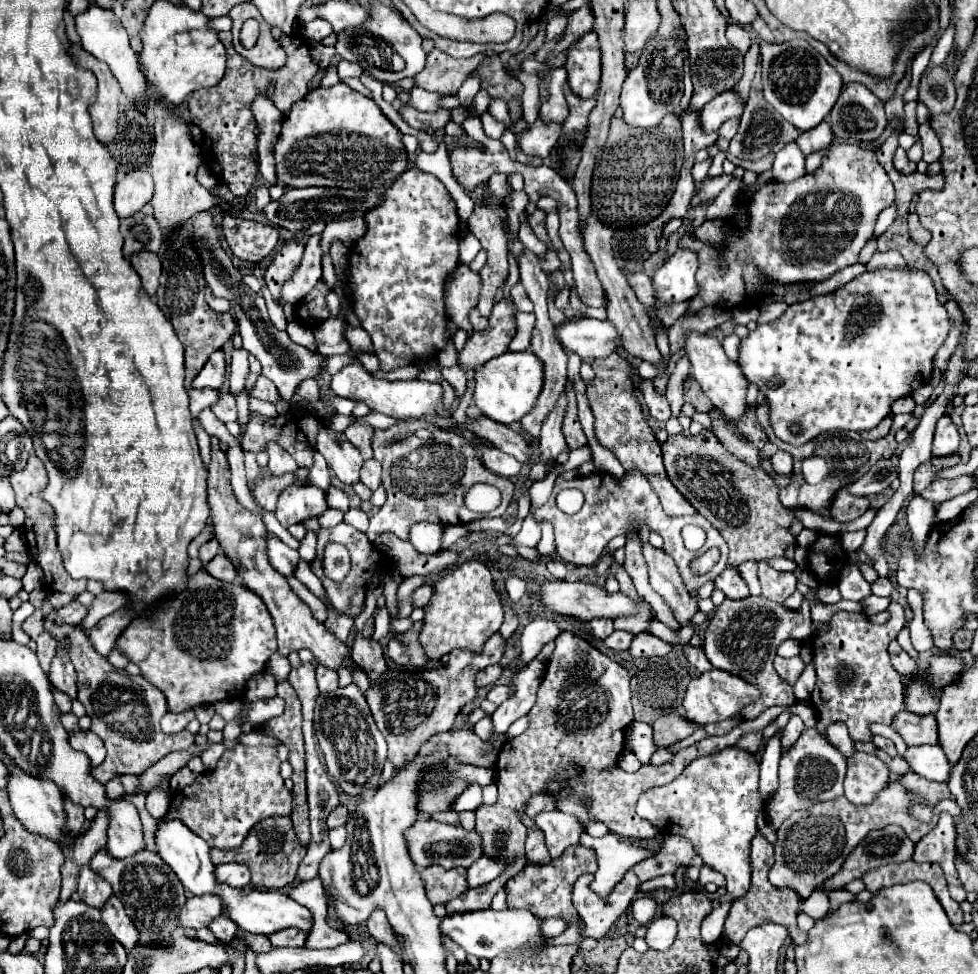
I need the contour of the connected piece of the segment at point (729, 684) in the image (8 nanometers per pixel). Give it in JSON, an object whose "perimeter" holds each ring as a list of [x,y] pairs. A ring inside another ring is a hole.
{"perimeter":[[[712,668],[710,672],[704,672],[700,678],[694,678],[688,684],[686,696],[682,700],[682,716],[694,724],[712,724],[712,722],[722,722],[726,718],[732,718],[736,714],[740,714],[742,706],[754,702],[758,698],[758,688],[750,686],[748,682],[744,682],[742,678],[736,678],[732,674],[726,674],[724,670],[716,670]]]}

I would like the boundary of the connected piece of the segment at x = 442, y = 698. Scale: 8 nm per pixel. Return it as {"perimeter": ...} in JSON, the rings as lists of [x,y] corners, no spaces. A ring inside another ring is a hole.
{"perimeter":[[[494,634],[486,646],[482,654],[472,654],[468,650],[454,650],[450,654],[450,664],[446,668],[422,668],[422,670],[402,670],[400,666],[396,668],[388,668],[386,674],[382,674],[380,682],[370,682],[370,688],[366,690],[366,702],[370,706],[370,712],[376,720],[378,730],[384,734],[386,742],[388,742],[388,760],[394,762],[394,766],[402,766],[404,762],[412,760],[420,746],[432,736],[432,734],[440,734],[440,732],[448,732],[456,720],[456,716],[460,714],[460,710],[474,700],[474,696],[478,694],[478,688],[474,684],[474,676],[476,672],[484,670],[490,664],[498,664],[500,658],[504,656],[504,648],[506,648],[506,640],[500,634]]]}

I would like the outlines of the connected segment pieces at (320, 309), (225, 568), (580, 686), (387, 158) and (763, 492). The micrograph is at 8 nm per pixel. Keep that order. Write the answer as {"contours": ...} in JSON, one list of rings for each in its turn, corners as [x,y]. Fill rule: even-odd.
{"contours":[[[[318,280],[318,284],[300,300],[294,304],[294,314],[296,320],[300,320],[302,324],[314,328],[320,322],[324,322],[330,312],[326,308],[326,294],[330,292],[330,288],[326,286],[324,280]]],[[[220,552],[216,558],[212,558],[208,564],[206,564],[206,572],[218,580],[226,580],[226,582],[232,582],[236,580],[236,570],[234,570],[234,564]]],[[[562,632],[556,638],[556,650],[546,666],[544,680],[538,690],[538,700],[534,708],[528,712],[528,728],[518,738],[508,740],[502,746],[498,756],[498,802],[494,806],[480,806],[476,810],[476,830],[482,836],[482,848],[486,856],[514,860],[514,864],[498,876],[494,882],[480,886],[476,890],[466,890],[458,898],[446,904],[448,916],[462,914],[470,910],[486,910],[494,894],[506,884],[510,876],[516,876],[524,868],[524,838],[526,826],[518,820],[518,812],[524,812],[524,804],[534,794],[550,794],[558,802],[558,810],[566,814],[574,814],[586,826],[590,812],[596,820],[604,822],[608,830],[628,836],[628,838],[654,838],[660,834],[658,828],[650,826],[650,822],[638,818],[634,806],[642,792],[664,786],[678,778],[694,758],[702,758],[704,754],[716,754],[718,750],[736,746],[738,738],[748,732],[762,732],[772,720],[776,720],[782,712],[790,712],[802,718],[806,728],[814,728],[818,722],[816,710],[810,702],[796,702],[792,706],[774,706],[762,712],[756,720],[742,720],[726,736],[708,736],[702,742],[680,750],[672,762],[662,766],[642,766],[636,774],[628,774],[618,768],[618,756],[624,750],[624,732],[632,722],[632,704],[630,704],[630,676],[628,672],[614,662],[612,658],[598,652],[586,640],[574,636],[572,632]],[[570,764],[580,764],[584,774],[578,778],[564,778],[562,772]],[[566,788],[574,790],[572,798],[566,798],[562,792]],[[578,794],[588,794],[592,798],[592,810],[586,810],[578,802]]],[[[342,82],[330,88],[316,88],[316,92],[308,92],[302,100],[294,102],[290,112],[282,120],[282,132],[278,136],[278,142],[274,144],[274,158],[278,180],[282,180],[282,184],[290,188],[384,188],[386,182],[392,182],[408,166],[408,156],[398,128],[382,114],[374,100],[362,96]]],[[[702,430],[698,436],[690,436],[690,438],[686,438],[682,434],[670,436],[662,444],[662,454],[664,454],[664,468],[668,472],[670,482],[676,486],[676,490],[696,508],[698,514],[702,514],[722,534],[722,538],[726,538],[728,548],[730,548],[728,568],[734,568],[748,560],[760,562],[760,560],[780,558],[780,556],[784,556],[786,548],[796,542],[788,530],[794,520],[794,514],[780,504],[778,484],[760,466],[758,468],[748,466],[746,462],[742,462],[734,454],[730,454],[716,440],[716,436],[712,432]]]]}

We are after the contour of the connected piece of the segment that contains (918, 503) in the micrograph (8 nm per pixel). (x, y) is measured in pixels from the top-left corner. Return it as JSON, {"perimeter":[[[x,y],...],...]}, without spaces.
{"perimeter":[[[914,496],[906,508],[906,516],[908,516],[908,526],[910,526],[910,534],[918,546],[918,550],[924,548],[924,542],[928,538],[928,532],[934,524],[938,512],[938,504],[924,500],[922,496]]]}

